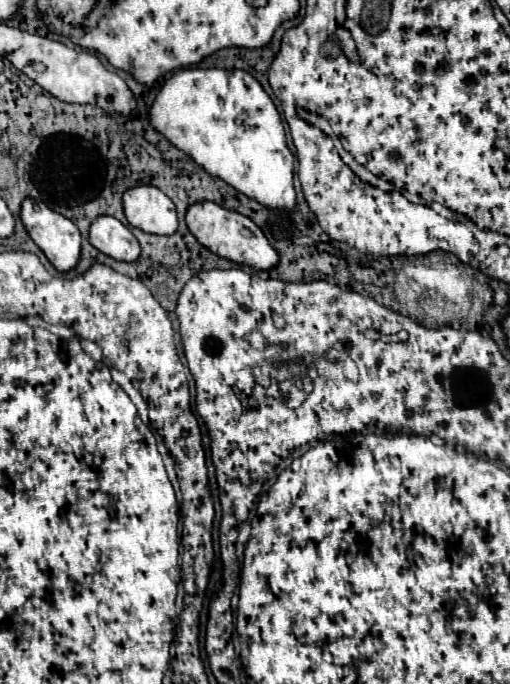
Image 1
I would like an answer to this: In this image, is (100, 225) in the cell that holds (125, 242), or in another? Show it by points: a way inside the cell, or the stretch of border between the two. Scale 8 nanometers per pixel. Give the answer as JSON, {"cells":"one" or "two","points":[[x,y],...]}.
{"cells":"one","points":[[104,236]]}

